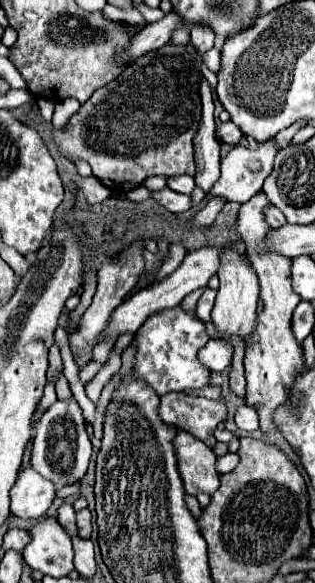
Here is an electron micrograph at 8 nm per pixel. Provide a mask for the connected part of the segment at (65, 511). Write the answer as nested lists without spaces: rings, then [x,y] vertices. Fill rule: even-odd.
[[[62,504],[58,510],[58,522],[62,524],[62,528],[66,530],[68,536],[78,536],[78,528],[76,528],[76,516],[74,516],[74,508],[70,504]]]

